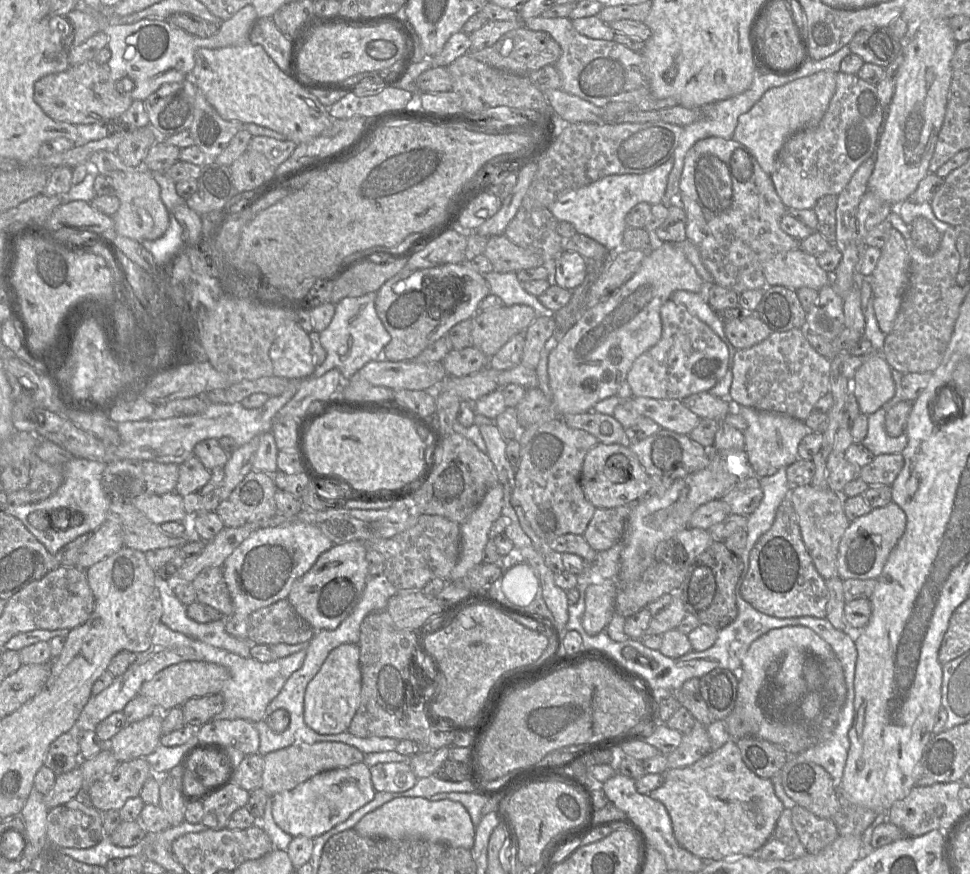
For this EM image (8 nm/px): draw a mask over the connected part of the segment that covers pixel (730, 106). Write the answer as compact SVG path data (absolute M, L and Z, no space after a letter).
M759 72L756 73L752 85L747 91L700 108L703 116L698 121L683 127L683 135L681 136L679 145L673 154L673 168L668 177L667 189L662 203L668 206L675 202L679 204L680 178L683 170L684 159L687 152L697 141L708 137L732 139L740 115L748 112L767 90L773 87L782 86L791 81L793 81L793 76L791 75L775 76Z

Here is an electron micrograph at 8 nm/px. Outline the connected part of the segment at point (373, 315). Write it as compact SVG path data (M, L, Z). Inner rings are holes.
M370 292L360 297L345 297L335 305L330 324L319 333L326 358L322 364L316 366L310 378L318 378L332 369L338 369L346 382L367 363L382 357L391 336L377 315L375 299L376 292Z

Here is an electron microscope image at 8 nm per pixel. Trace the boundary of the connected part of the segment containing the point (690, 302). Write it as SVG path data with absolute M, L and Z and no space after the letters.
M679 290L671 294L670 300L676 304L684 305L693 316L707 324L727 345L729 350L727 343L730 341L725 334L724 322L710 307L704 294Z

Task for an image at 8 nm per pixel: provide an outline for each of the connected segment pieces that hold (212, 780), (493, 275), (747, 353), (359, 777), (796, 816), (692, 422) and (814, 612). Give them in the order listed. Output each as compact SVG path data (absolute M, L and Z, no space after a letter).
M196 751L188 762L184 775L184 788L190 796L199 796L203 789L220 786L228 775L225 759L212 751Z
M493 270L481 275L487 281L490 293L499 297L504 305L527 305L535 310L536 316L554 318L555 312L546 308L536 296L533 296L526 291L522 287L522 283L518 280L516 273L499 273Z
M805 328L772 332L762 342L737 350L730 368L729 398L738 405L804 421L816 402L830 391L831 361L818 354L805 337Z
M358 763L320 773L292 790L271 797L272 816L276 825L290 836L315 839L346 821L355 811L372 801L375 793L370 768Z
M796 805L791 809L791 821L807 853L818 854L839 836L832 819L823 819Z
M633 397L635 410L656 422L661 428L688 435L698 425L700 417L677 399Z
M789 497L779 505L771 528L756 542L749 555L749 567L741 589L743 599L754 609L777 618L826 617L829 592L825 579L817 571L802 540L798 518Z

